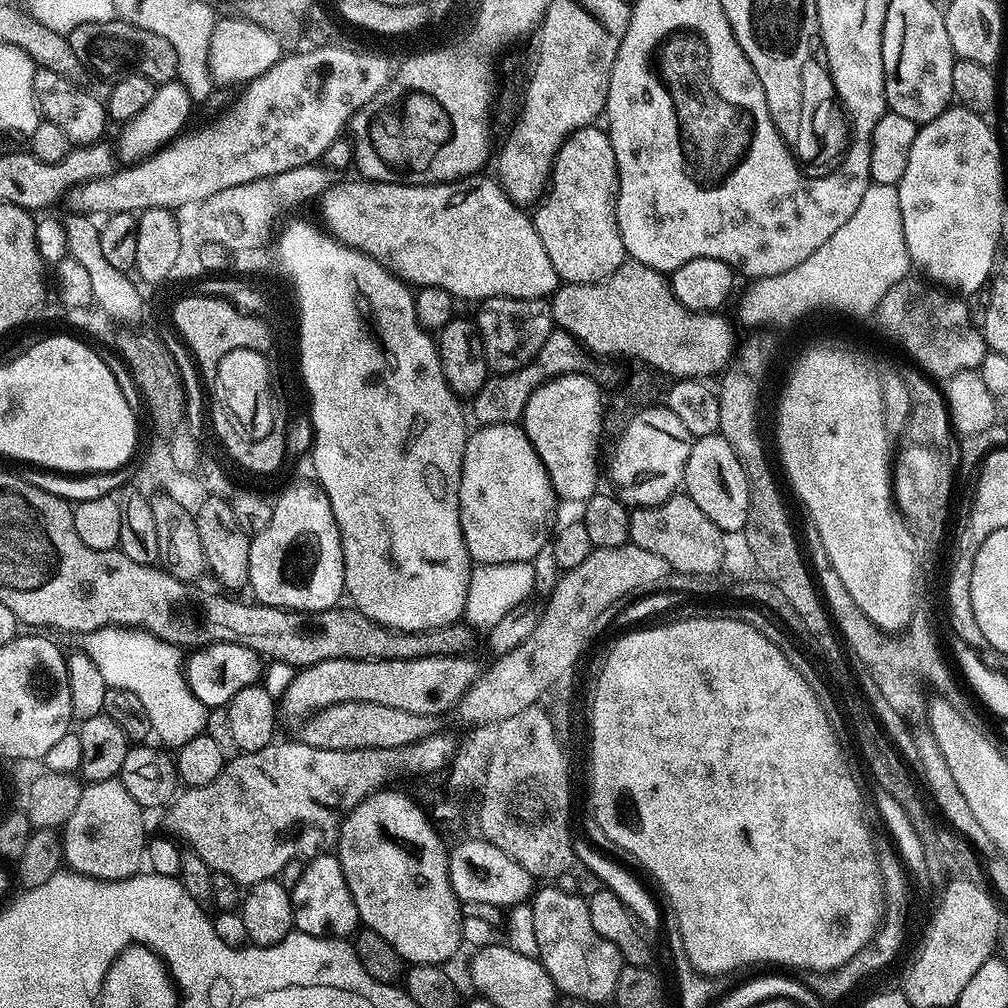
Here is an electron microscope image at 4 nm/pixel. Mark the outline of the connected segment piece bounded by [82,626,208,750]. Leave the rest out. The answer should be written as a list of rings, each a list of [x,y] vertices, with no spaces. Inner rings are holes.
[[[109,626],[85,632],[82,640],[82,651],[94,662],[102,678],[106,678],[109,688],[125,688],[130,694],[138,694],[142,706],[146,706],[146,714],[150,714],[155,739],[160,739],[157,741],[161,745],[175,750],[205,731],[208,712],[190,690],[186,664],[182,656],[180,660],[182,652],[177,645],[129,626]]]

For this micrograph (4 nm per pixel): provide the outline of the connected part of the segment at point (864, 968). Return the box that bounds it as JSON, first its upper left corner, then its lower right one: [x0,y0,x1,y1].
[803,836,908,1000]

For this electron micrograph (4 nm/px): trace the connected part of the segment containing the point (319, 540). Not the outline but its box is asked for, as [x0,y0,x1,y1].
[248,480,345,612]

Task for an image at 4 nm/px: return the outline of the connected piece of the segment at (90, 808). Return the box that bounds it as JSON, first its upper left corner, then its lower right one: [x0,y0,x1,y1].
[62,778,146,880]

